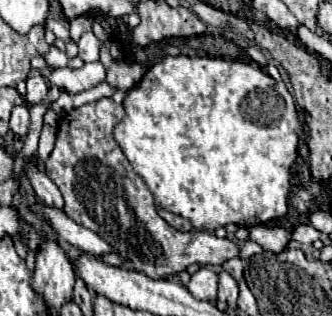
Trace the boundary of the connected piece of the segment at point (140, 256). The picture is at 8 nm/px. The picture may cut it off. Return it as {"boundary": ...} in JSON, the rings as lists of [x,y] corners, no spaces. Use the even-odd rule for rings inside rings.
{"boundary":[[[99,99],[71,109],[63,119],[59,119],[55,149],[45,161],[45,173],[59,187],[65,199],[65,215],[101,235],[101,239],[117,247],[123,259],[129,259],[127,263],[153,279],[175,275],[193,263],[223,265],[225,261],[239,257],[241,247],[233,239],[219,239],[209,231],[197,229],[183,233],[169,227],[157,215],[153,193],[133,171],[113,139],[113,127],[121,121],[121,115],[125,115],[123,105],[117,105],[113,99]],[[85,119],[103,119],[103,123],[95,127],[83,123]]]}

